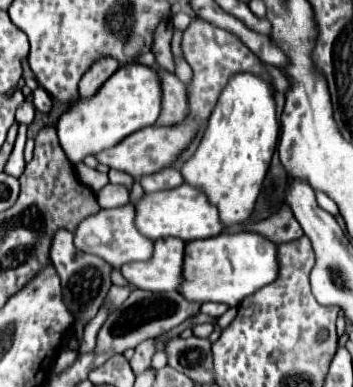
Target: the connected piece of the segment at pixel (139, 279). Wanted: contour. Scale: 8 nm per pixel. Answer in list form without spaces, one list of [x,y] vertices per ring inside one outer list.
[[[160,238],[154,242],[154,256],[148,262],[130,262],[122,266],[124,278],[140,290],[172,292],[184,282],[184,248],[180,238]]]

